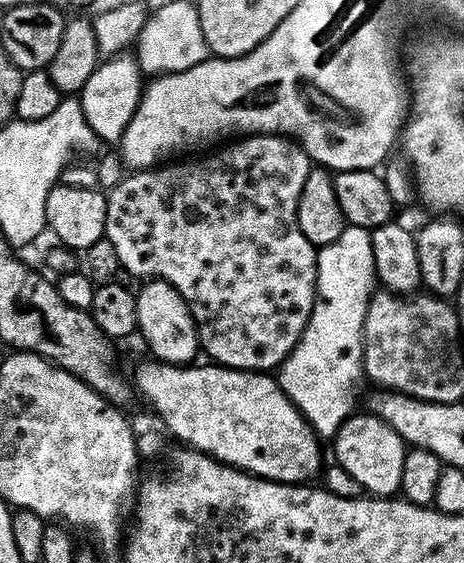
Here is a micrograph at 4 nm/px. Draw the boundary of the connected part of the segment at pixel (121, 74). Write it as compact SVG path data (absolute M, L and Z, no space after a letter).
M119 54L105 59L78 93L85 121L103 143L119 143L142 97L144 79L135 57Z

